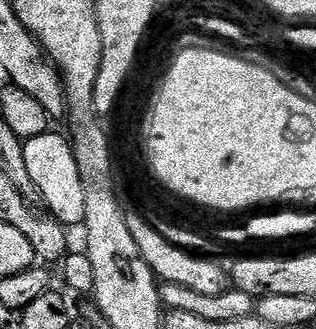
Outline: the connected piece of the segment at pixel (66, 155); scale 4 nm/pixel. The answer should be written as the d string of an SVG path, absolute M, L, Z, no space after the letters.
M48 131L44 135L36 135L36 139L22 142L24 167L32 183L36 183L41 204L46 204L45 212L63 227L78 227L84 219L84 183L80 179L80 167L76 163L73 144L54 132Z

